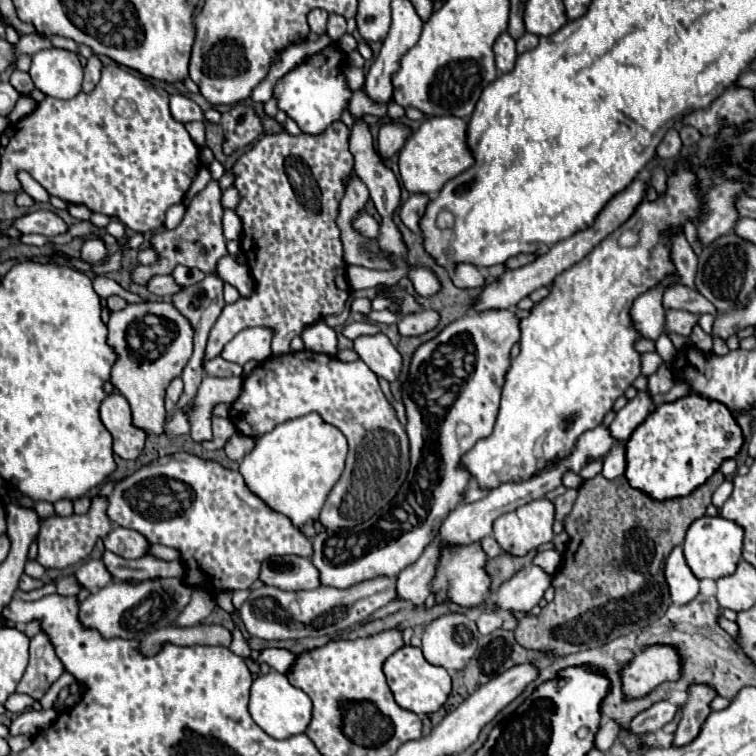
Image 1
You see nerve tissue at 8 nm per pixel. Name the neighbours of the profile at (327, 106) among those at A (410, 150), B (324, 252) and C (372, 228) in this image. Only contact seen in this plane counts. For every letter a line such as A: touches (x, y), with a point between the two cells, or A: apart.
A: apart
B: touches (322, 131)
C: apart

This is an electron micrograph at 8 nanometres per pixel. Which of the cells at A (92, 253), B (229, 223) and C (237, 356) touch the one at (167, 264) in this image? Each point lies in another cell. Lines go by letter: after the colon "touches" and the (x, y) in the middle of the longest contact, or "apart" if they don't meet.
A: apart
B: touches (221, 226)
C: apart

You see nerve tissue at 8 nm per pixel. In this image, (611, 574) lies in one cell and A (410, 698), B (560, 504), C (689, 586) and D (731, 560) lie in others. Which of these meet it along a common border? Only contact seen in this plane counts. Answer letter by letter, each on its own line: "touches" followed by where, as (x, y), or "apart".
A: apart
B: touches (573, 506)
C: touches (664, 573)
D: touches (689, 526)

